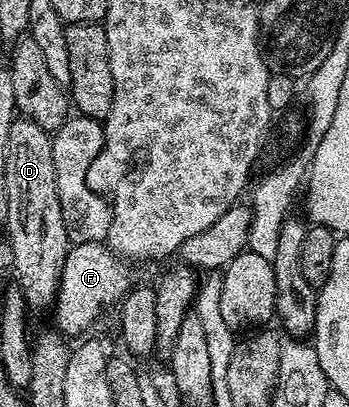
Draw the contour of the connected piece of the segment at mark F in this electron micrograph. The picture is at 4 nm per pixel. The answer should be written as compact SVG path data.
M108 243L73 244L63 262L61 285L57 288L55 307L52 309L57 319L56 331L65 338L87 331L108 304L120 301L129 291L134 280L133 272L128 267L132 268Z

